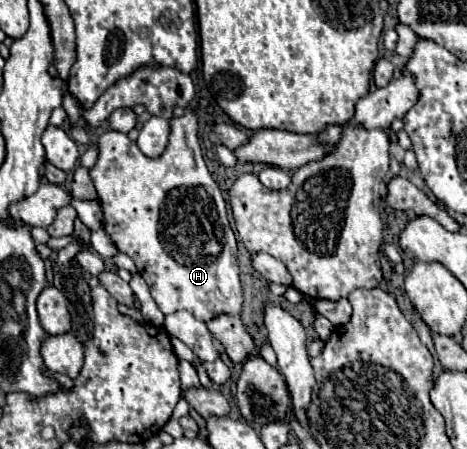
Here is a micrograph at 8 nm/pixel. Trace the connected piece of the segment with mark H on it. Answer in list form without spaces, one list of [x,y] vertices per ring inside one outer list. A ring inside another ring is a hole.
[[[185,109],[185,115],[171,119],[169,143],[161,157],[145,157],[135,141],[117,131],[105,131],[97,145],[99,157],[89,169],[89,175],[99,193],[99,203],[105,215],[105,231],[119,253],[125,253],[135,261],[137,271],[147,281],[157,307],[165,315],[185,309],[203,323],[209,323],[217,315],[241,315],[243,291],[237,269],[235,233],[227,221],[227,207],[221,189],[213,181],[203,159],[195,113]]]

